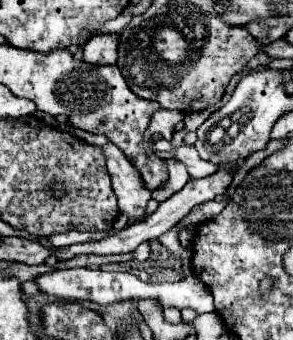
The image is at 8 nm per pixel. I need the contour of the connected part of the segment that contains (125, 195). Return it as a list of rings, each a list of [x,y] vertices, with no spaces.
[[[107,142],[101,148],[107,160],[107,172],[111,176],[121,214],[125,214],[129,220],[143,220],[151,192],[143,188],[143,180],[137,174],[135,166],[129,164],[125,154],[115,144]]]

